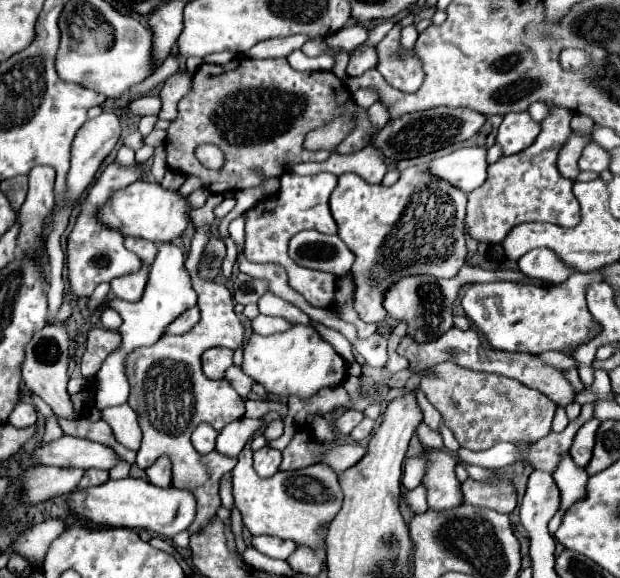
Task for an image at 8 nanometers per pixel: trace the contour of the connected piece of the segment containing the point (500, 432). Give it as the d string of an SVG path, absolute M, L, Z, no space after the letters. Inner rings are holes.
M453 362L433 368L435 378L421 378L419 390L441 412L445 426L469 450L487 450L497 442L535 442L551 432L555 404L513 378L463 370Z

